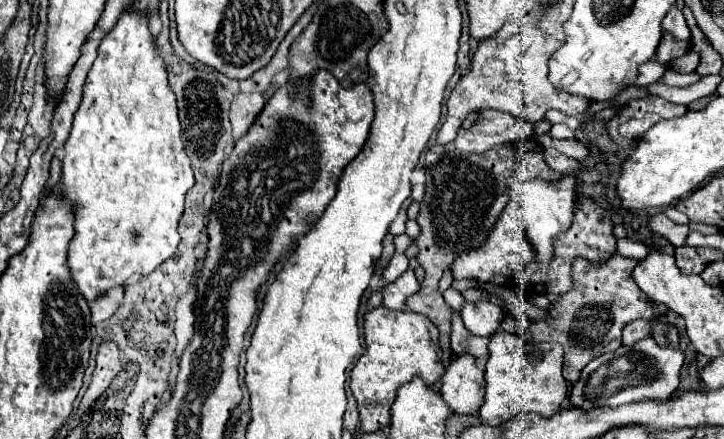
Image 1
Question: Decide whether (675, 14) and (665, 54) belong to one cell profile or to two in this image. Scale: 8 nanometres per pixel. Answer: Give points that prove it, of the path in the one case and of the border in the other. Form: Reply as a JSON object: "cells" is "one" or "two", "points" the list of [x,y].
{"cells":"two","points":[[663,33],[673,37],[673,39],[677,40],[679,43],[690,43]]}

